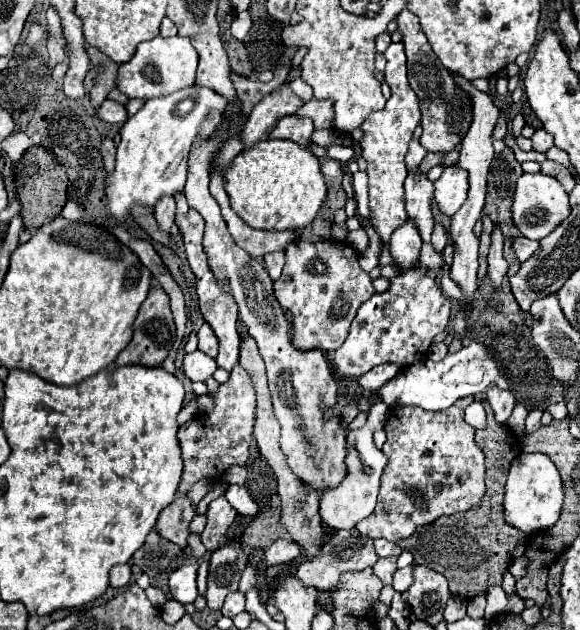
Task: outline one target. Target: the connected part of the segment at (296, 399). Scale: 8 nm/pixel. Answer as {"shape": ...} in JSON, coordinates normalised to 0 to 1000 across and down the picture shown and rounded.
{"shape":[[[378,208],[374,217],[347,224],[333,233],[333,243],[326,246],[319,310],[326,325],[336,335],[343,335],[343,341],[353,348],[350,383],[353,383],[353,398],[360,402],[360,414],[367,421],[367,433],[374,433],[374,440],[395,443],[402,475],[412,487],[412,506],[426,516],[426,525],[440,538],[447,551],[447,563],[457,573],[474,662],[484,671],[484,716],[491,719],[502,748],[526,767],[526,773],[533,779],[557,783],[560,776],[581,773],[584,763],[591,763],[598,754],[595,687],[588,687],[588,675],[581,662],[571,662],[567,668],[560,668],[550,649],[553,633],[560,637],[564,646],[578,646],[581,611],[564,579],[564,570],[553,557],[509,554],[509,548],[502,544],[502,519],[498,519],[498,510],[491,506],[484,484],[474,475],[467,440],[457,433],[457,424],[443,411],[436,411],[422,395],[416,395],[402,383],[391,363],[391,354],[381,344],[381,332],[367,316],[367,310],[360,306],[360,259],[367,246],[378,240],[381,227],[391,224],[381,217],[391,217],[391,208]]]}

